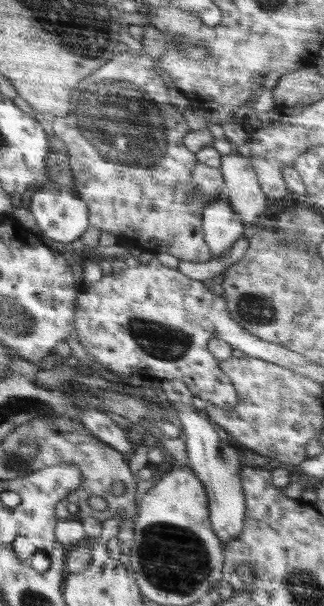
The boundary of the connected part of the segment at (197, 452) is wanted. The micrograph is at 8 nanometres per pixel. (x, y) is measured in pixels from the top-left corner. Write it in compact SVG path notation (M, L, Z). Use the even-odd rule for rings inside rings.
M161 379L161 388L170 402L170 408L175 411L176 419L182 424L189 466L194 470L194 474L198 476L197 480L200 480L206 491L212 531L223 542L222 546L226 546L226 543L236 539L244 528L246 499L244 499L242 477L240 477L242 469L240 455L232 441L220 439L212 427L211 420L194 407L192 402L194 396L184 382L178 379Z

